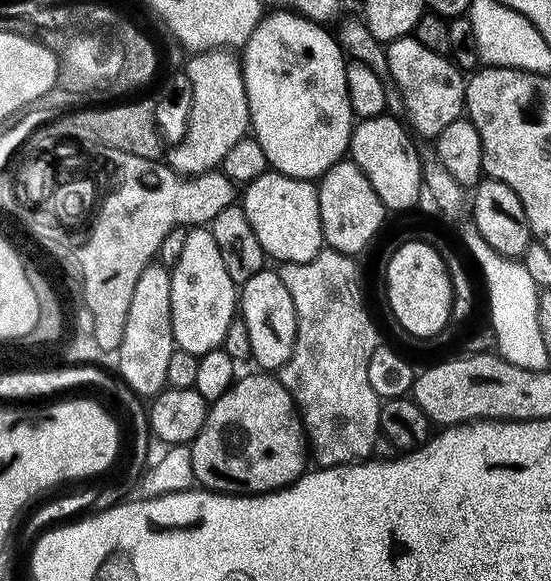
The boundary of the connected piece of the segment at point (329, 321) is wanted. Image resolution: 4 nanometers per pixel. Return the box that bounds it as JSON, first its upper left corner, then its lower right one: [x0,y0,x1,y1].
[279,248,383,467]

